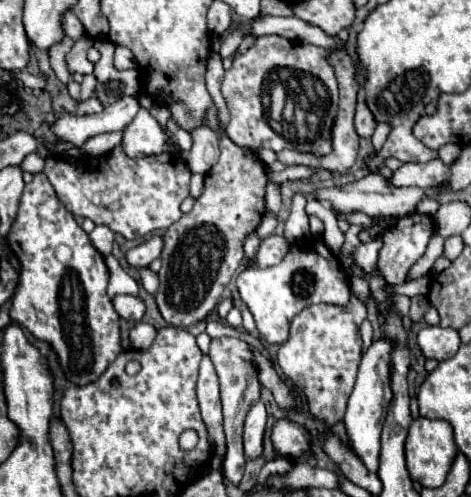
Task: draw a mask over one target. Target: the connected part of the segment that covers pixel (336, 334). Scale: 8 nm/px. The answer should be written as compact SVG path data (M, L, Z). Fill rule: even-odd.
M356 295L346 305L318 303L306 307L290 325L290 339L278 351L280 369L304 391L312 415L334 425L344 417L346 401L356 383L362 339L360 323L366 319L366 305Z

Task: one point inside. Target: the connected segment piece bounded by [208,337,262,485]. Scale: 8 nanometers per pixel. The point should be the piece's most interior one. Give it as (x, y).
(233, 359)

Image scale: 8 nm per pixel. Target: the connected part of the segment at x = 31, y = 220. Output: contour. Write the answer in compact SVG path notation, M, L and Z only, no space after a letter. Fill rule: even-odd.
M44 173L34 175L34 181L26 185L24 195L20 199L16 221L12 223L6 239L8 239L8 247L18 257L22 267L20 285L12 301L10 317L22 327L26 327L36 339L46 341L54 349L54 353L58 355L60 369L70 385L84 387L88 383L94 383L108 369L108 365L124 351L120 341L120 317L114 311L112 301L108 299L108 293L106 293L110 275L108 275L104 257L96 251L88 233L74 221L72 213L58 201ZM62 245L70 249L68 261L60 261L56 257L56 249Z

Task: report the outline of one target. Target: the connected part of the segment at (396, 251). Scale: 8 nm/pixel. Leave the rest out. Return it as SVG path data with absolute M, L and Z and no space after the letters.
M422 213L402 217L396 225L384 229L380 237L382 249L378 253L380 275L390 285L402 285L410 265L422 257L432 235L434 219Z

